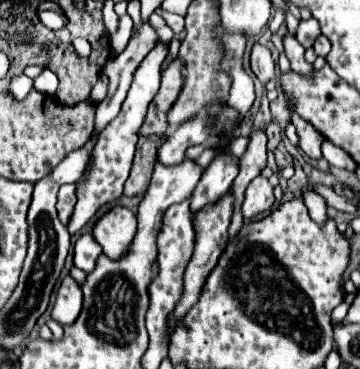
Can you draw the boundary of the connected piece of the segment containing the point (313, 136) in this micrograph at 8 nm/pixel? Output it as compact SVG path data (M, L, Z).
M291 114L291 124L297 128L297 136L299 136L299 146L301 150L313 158L319 160L321 158L321 142L323 142L323 134L317 132L307 120L303 120L299 114Z

